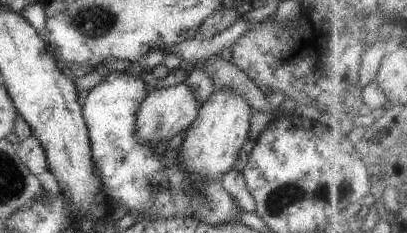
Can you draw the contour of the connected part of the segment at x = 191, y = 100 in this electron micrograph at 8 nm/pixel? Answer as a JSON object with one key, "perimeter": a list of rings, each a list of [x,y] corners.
{"perimeter":[[[186,82],[150,91],[139,105],[137,112],[135,135],[139,137],[139,143],[157,147],[159,143],[169,142],[174,136],[191,126],[199,115],[201,106],[199,97]]]}

